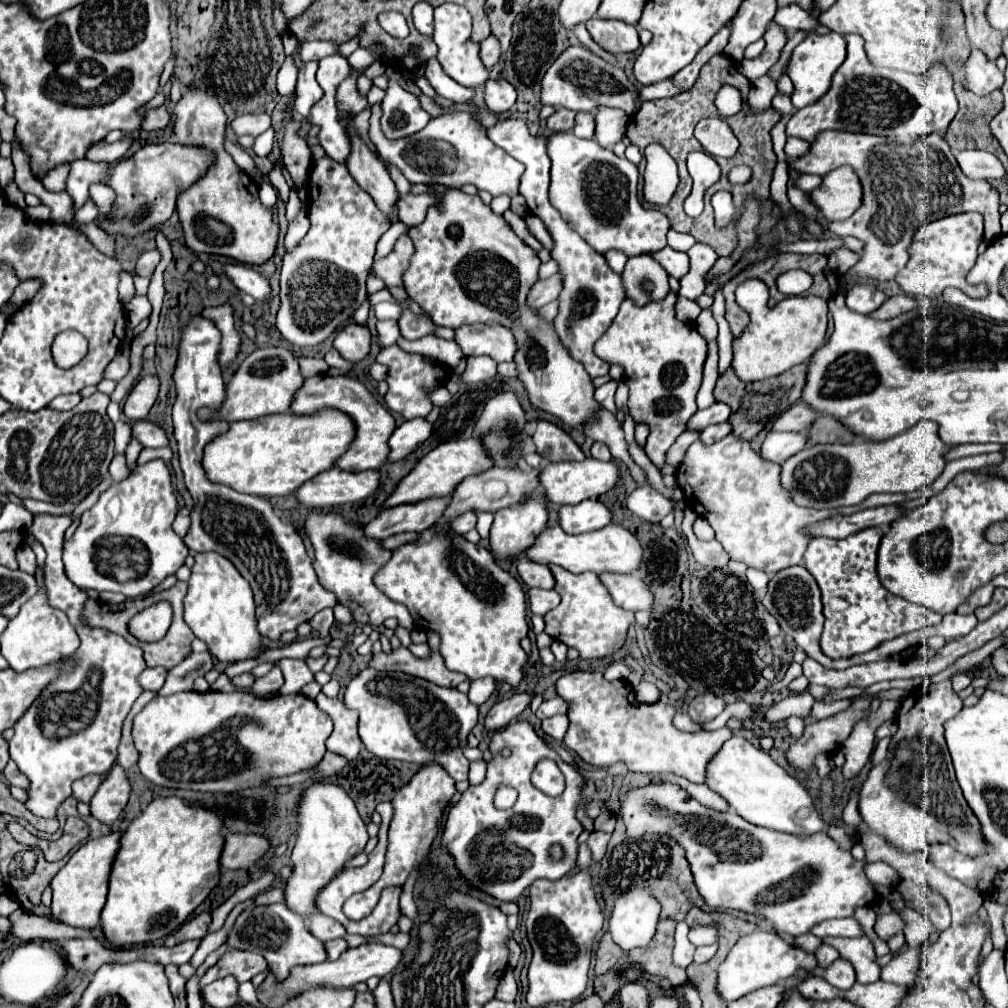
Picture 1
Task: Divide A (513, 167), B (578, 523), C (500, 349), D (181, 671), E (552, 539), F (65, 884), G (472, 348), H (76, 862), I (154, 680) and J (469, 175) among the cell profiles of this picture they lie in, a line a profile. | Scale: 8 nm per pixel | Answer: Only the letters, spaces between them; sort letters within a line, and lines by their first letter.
A J
B
C G
D
E
F H
I

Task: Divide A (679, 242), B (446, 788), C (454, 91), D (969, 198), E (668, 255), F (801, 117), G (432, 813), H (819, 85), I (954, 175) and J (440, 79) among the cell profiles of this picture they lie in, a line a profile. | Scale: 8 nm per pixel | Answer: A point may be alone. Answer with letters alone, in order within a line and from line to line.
A
B G
C J
D I
E
F
H

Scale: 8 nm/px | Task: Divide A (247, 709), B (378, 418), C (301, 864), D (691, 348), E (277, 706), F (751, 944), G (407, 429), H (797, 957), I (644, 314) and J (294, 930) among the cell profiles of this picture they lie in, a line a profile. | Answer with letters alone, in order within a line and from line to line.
A E
B
C
D I
F H
G
J

